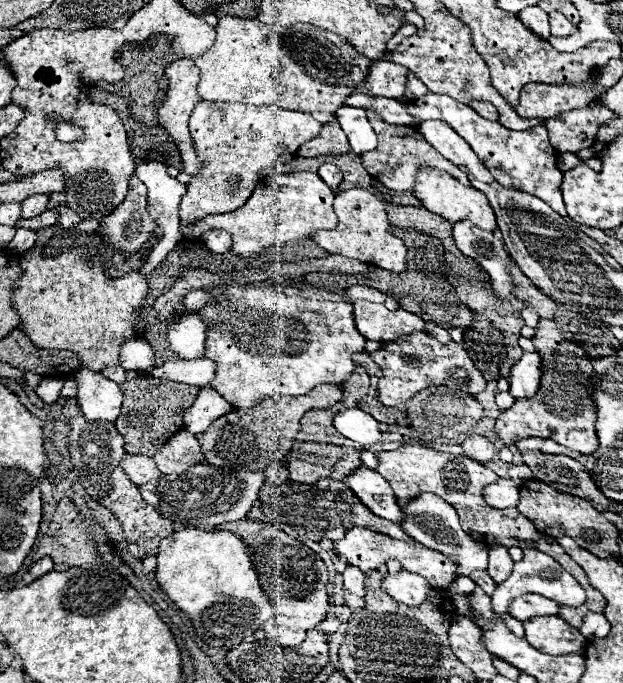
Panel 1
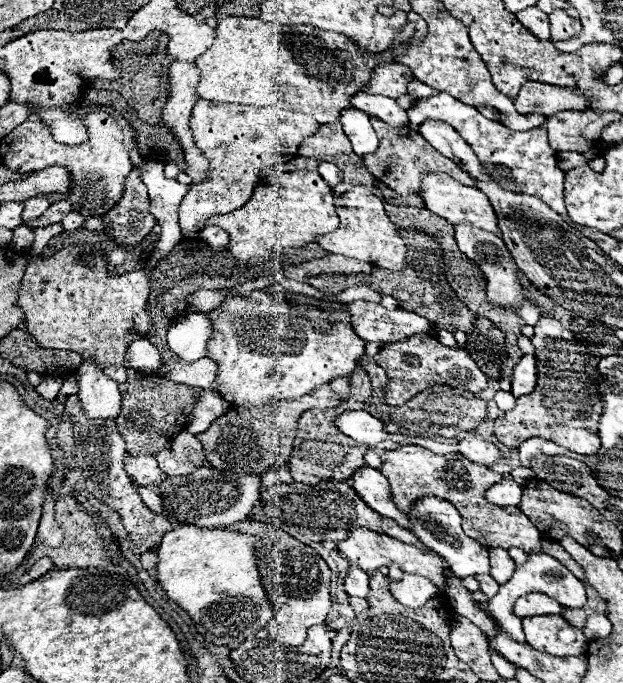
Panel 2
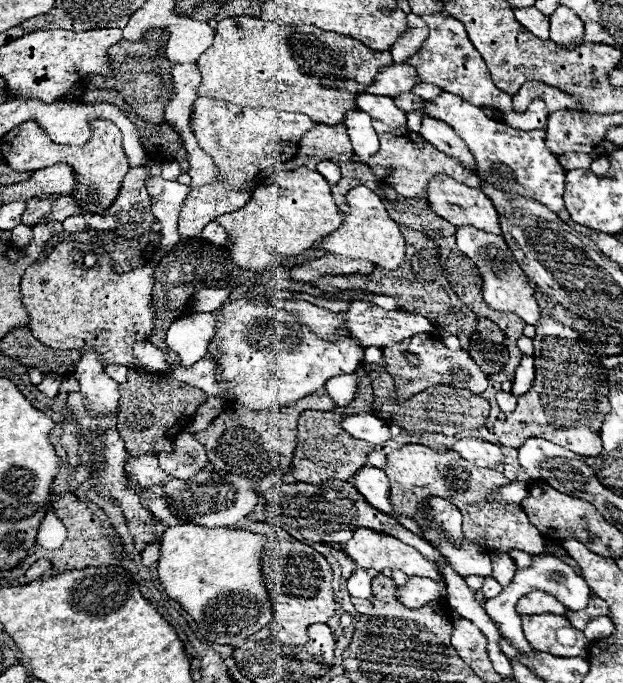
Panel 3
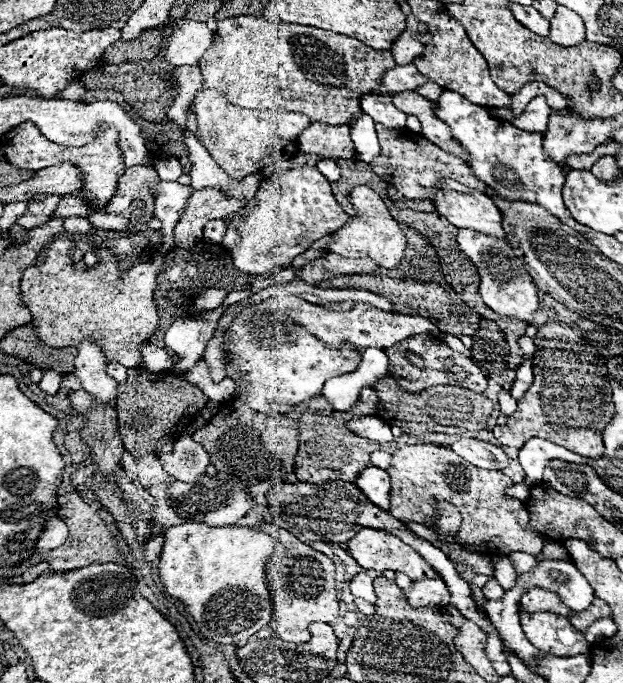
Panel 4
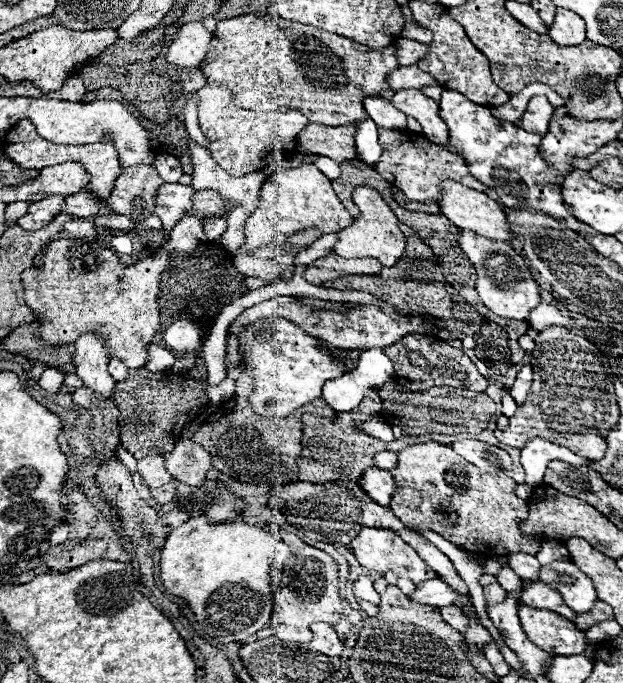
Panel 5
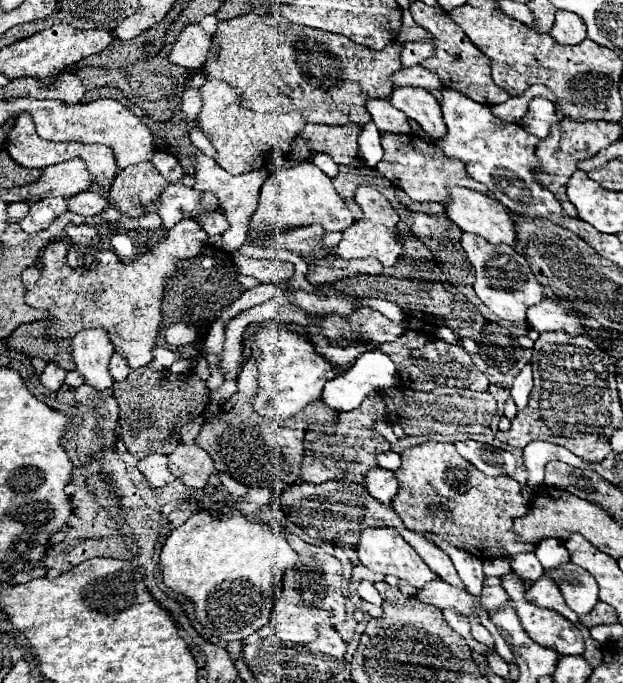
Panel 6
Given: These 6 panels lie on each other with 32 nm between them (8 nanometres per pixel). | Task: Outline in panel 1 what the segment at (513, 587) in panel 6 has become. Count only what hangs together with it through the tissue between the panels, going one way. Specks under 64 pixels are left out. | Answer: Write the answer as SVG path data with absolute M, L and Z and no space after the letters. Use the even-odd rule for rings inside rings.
M494 544L490 548L490 560L486 572L492 576L494 582L504 582L510 570L512 570L512 558L508 554L508 548L500 548L500 544ZM538 616L524 622L526 640L544 654L584 652L586 638L558 616Z

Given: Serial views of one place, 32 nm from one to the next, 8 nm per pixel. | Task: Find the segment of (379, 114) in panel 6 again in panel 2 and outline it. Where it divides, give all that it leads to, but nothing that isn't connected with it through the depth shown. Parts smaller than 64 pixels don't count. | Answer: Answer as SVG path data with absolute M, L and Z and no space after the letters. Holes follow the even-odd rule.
M358 92L356 96L352 96L350 104L354 108L360 108L376 118L380 118L382 122L390 124L390 126L408 126L410 118L406 114L404 108L400 108L396 104L396 100L386 98L386 96L372 96L366 92Z

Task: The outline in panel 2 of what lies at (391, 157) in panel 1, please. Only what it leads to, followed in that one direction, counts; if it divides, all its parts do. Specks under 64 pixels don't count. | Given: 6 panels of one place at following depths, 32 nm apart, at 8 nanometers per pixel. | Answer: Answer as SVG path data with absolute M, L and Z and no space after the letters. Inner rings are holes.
M370 116L370 122L378 134L380 146L376 152L364 156L364 166L374 174L380 182L384 182L388 188L396 190L400 196L416 194L420 188L420 176L422 172L446 172L454 180L462 182L464 186L474 186L474 180L468 176L468 172L462 172L458 164L436 152L416 130L410 128L392 128L384 124L382 120L376 120L376 116Z

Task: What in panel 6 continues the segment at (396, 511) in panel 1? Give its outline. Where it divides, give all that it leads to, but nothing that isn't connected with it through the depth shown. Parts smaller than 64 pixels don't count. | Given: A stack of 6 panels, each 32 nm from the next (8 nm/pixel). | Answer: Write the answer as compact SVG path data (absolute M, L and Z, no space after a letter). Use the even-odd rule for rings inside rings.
M372 468L370 472L366 472L362 486L370 492L372 498L380 500L380 504L390 504L390 500L396 496L398 480L390 470Z

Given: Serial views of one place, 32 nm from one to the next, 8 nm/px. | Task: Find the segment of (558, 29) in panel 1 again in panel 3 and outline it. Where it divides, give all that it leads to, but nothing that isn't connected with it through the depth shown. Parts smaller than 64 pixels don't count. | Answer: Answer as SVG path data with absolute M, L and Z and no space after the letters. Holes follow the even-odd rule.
M558 6L550 16L550 40L556 44L570 44L580 40L584 34L582 20L574 16L568 8Z

